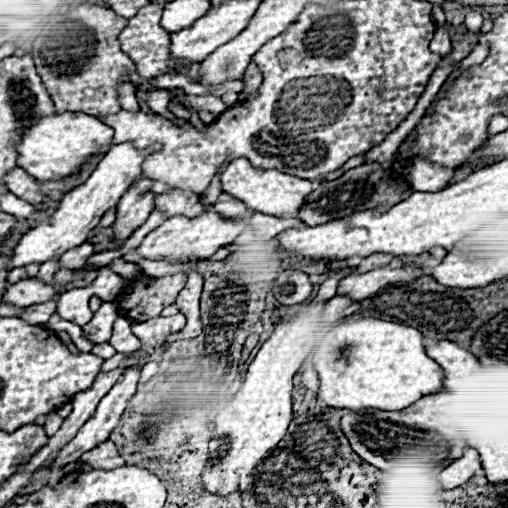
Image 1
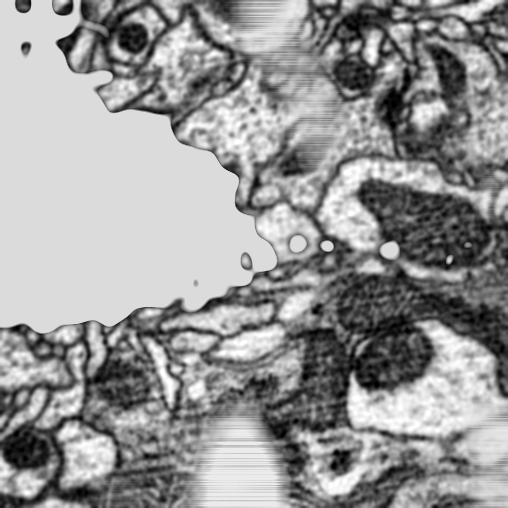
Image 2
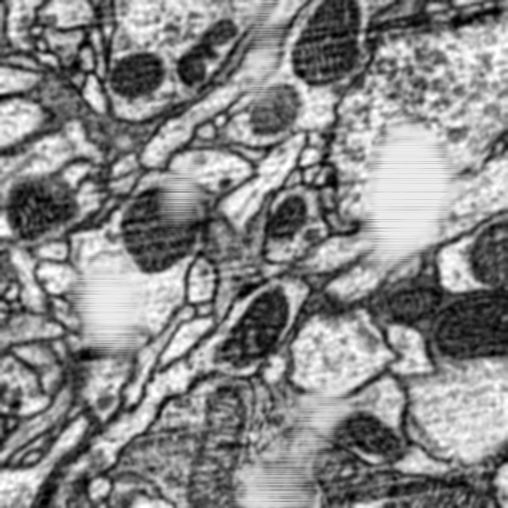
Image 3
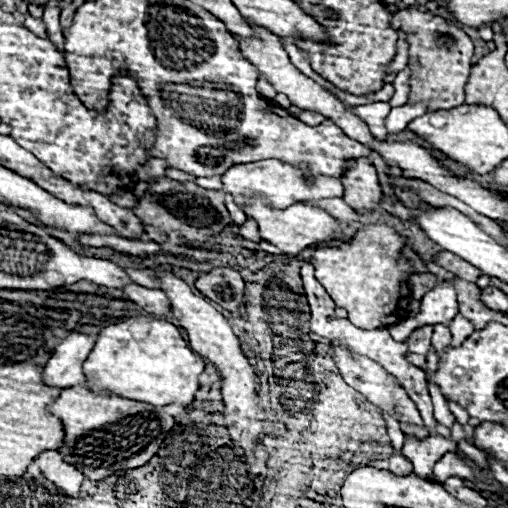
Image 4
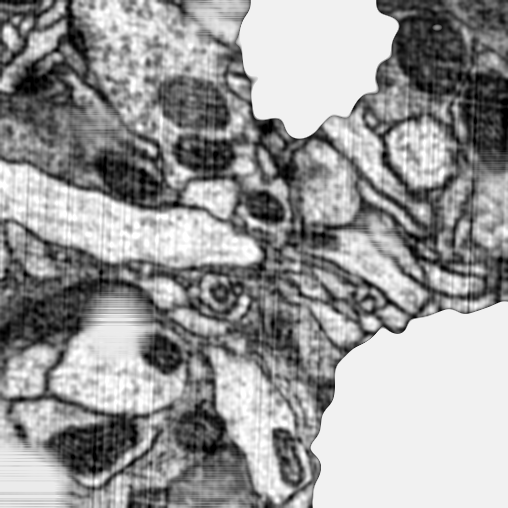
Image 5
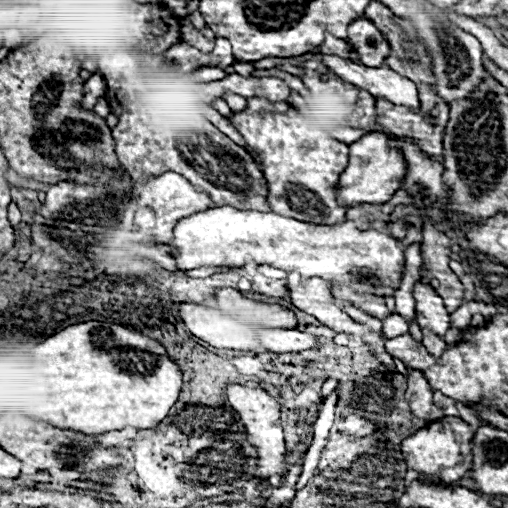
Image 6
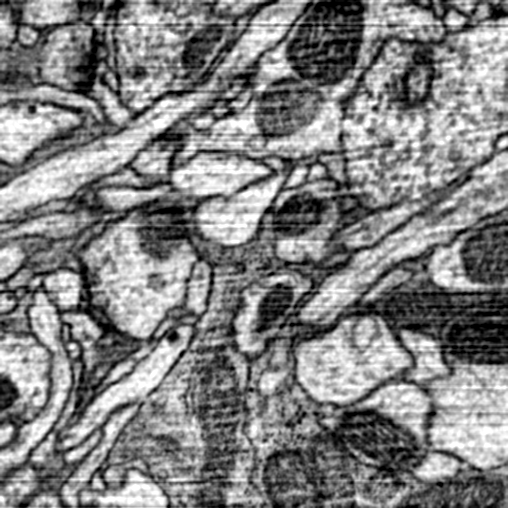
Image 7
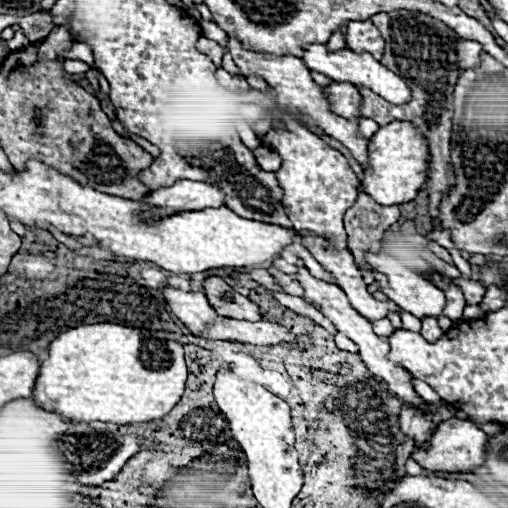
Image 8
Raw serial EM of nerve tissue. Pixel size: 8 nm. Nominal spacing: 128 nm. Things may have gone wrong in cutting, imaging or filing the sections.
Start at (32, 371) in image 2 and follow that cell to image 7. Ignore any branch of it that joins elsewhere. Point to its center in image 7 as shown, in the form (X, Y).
(3, 376)

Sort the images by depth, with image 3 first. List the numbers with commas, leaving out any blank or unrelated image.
3, 7, 4, 1, 5, 8, 6, 2

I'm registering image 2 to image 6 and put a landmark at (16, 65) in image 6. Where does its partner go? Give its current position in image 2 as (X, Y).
(491, 65)

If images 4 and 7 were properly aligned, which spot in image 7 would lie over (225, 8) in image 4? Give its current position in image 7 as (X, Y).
(282, 8)

